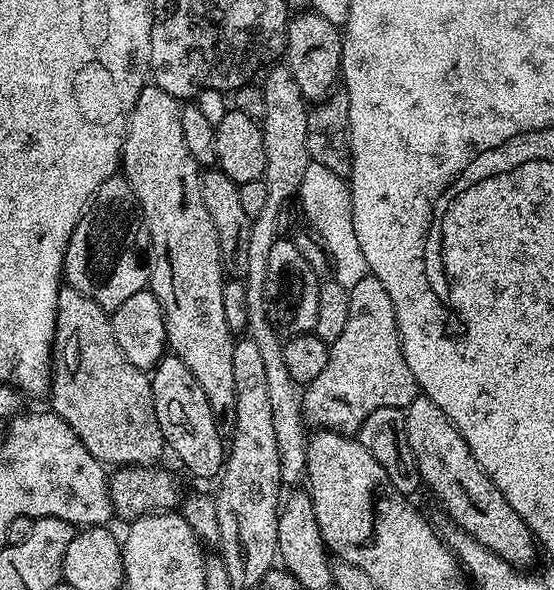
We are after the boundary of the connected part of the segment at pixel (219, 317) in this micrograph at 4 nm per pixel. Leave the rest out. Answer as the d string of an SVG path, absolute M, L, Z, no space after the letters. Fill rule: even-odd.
M146 84L139 92L139 100L135 100L135 108L125 130L121 166L123 177L131 184L141 211L145 213L145 224L149 227L149 286L165 313L165 341L168 349L179 360L183 360L187 368L191 368L191 376L195 376L199 388L203 388L203 396L207 396L207 404L211 404L215 428L219 428L221 435L229 436L235 428L235 375L231 360L235 335L227 330L227 319L223 313L223 284L227 275L221 265L219 236L215 236L215 224L211 224L207 204L203 204L203 170L191 156L187 140L183 136L181 108L182 103L163 92L163 88Z

